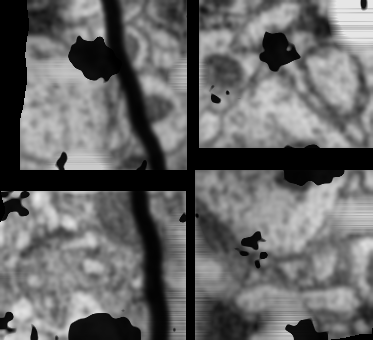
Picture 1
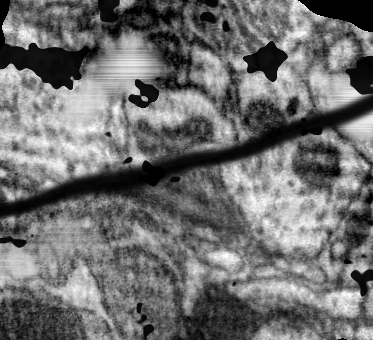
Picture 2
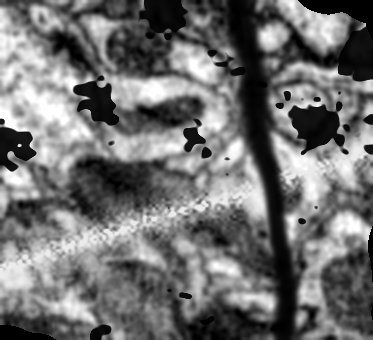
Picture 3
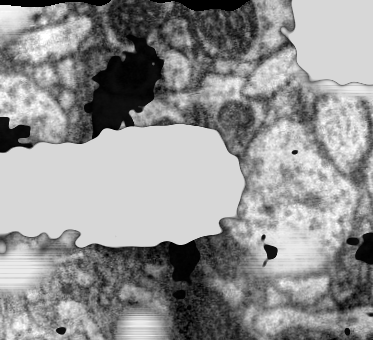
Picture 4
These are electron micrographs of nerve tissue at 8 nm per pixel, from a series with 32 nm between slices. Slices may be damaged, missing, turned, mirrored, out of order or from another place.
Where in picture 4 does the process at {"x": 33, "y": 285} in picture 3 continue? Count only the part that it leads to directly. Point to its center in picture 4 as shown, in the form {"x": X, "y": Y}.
{"x": 22, "y": 323}

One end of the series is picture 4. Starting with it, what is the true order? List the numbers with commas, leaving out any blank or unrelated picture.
4, 1, 2, 3

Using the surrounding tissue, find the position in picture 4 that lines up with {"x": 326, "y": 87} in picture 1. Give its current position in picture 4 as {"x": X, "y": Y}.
{"x": 332, "y": 130}

